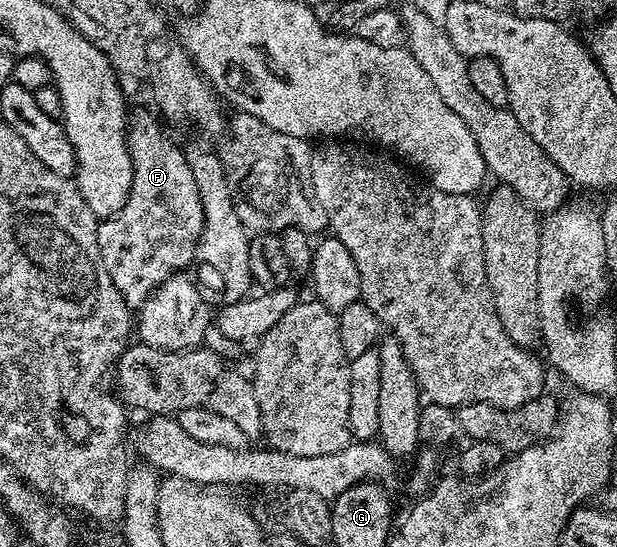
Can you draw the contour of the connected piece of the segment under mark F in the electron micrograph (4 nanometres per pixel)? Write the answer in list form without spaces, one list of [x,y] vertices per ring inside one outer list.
[[[141,110],[134,118],[132,115],[127,126],[129,155],[133,161],[133,179],[129,195],[118,214],[97,223],[97,243],[101,249],[101,259],[115,288],[125,298],[125,305],[129,308],[144,307],[154,291],[164,286],[170,278],[180,275],[184,271],[181,269],[189,261],[194,261],[197,242],[201,239],[205,223],[203,200],[199,200],[199,188],[195,184],[195,176],[191,176],[191,164],[187,160],[185,150],[177,147],[165,135],[166,127],[159,121],[158,115],[153,114]]]

